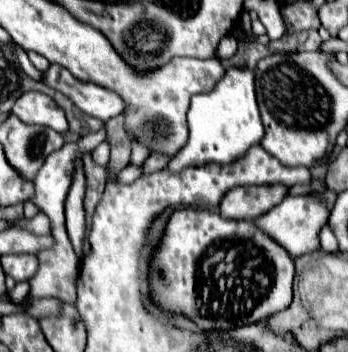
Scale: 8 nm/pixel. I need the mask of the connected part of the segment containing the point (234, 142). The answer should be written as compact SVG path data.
M227 68L225 76L207 94L195 94L191 98L191 108L187 112L189 140L177 156L169 162L169 170L179 172L187 166L207 164L207 162L227 162L231 158L243 156L253 144L263 138L263 124L255 100L253 70L249 68Z

